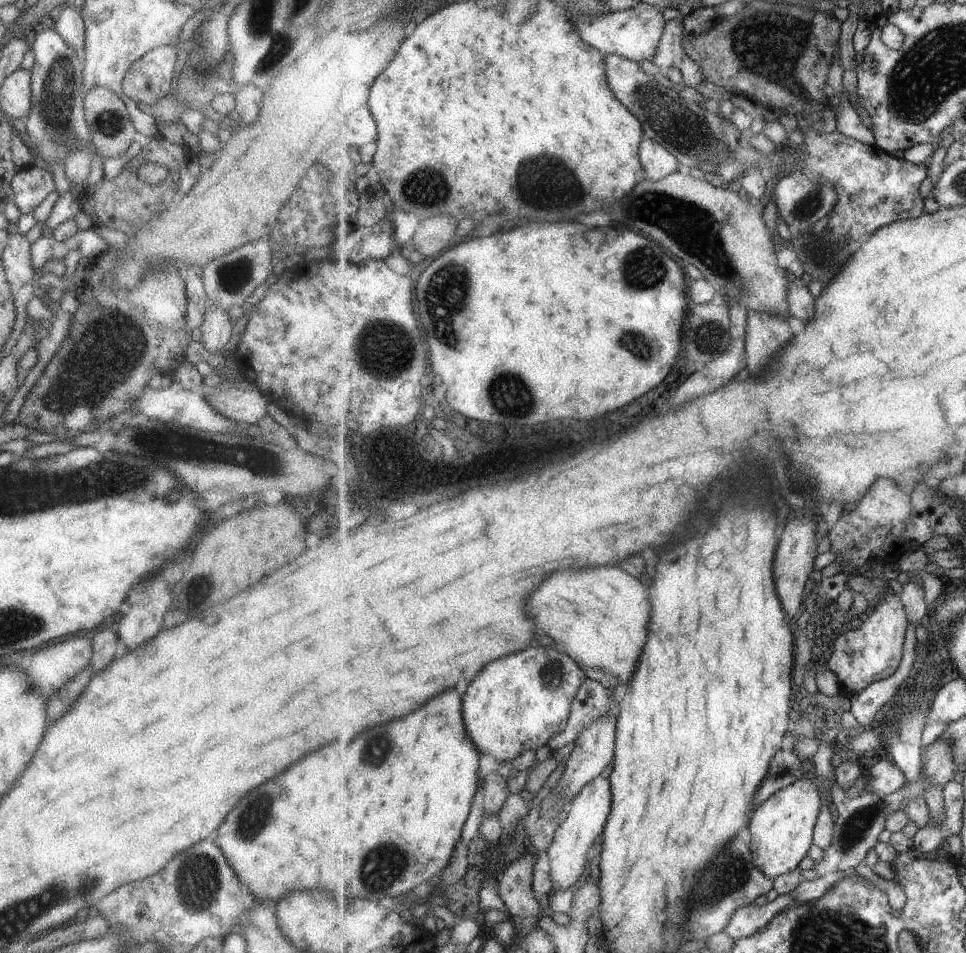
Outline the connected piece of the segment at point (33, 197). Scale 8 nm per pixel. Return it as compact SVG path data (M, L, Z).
M31 164L17 170L11 177L10 187L14 194L13 204L19 212L28 213L54 191L54 180L48 168Z

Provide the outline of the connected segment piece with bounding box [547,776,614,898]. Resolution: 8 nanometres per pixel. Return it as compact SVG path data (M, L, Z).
M598 776L593 779L573 800L567 818L561 825L557 826L554 832L552 843L547 848L549 858L549 866L554 889L550 898L557 892L565 892L571 886L577 884L577 880L585 874L587 870L587 854L591 850L591 846L595 844L595 840L601 838L605 825L610 817L612 802L614 801L613 786L609 778Z

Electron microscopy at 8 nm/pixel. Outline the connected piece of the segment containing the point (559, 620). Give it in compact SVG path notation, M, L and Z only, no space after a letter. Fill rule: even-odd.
M621 568L567 570L557 572L544 582L527 602L529 614L537 620L540 630L554 640L557 649L576 660L589 679L612 689L619 684L628 686L637 672L650 634L651 600L647 596L647 586Z

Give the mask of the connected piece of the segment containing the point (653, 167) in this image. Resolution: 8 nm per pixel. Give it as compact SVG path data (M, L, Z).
M649 138L642 140L640 159L646 170L646 178L652 181L661 180L673 172L683 170L671 152Z

